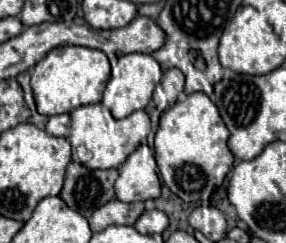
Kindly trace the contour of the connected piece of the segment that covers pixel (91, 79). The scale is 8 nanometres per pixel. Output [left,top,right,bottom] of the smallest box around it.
[31,47,111,115]

